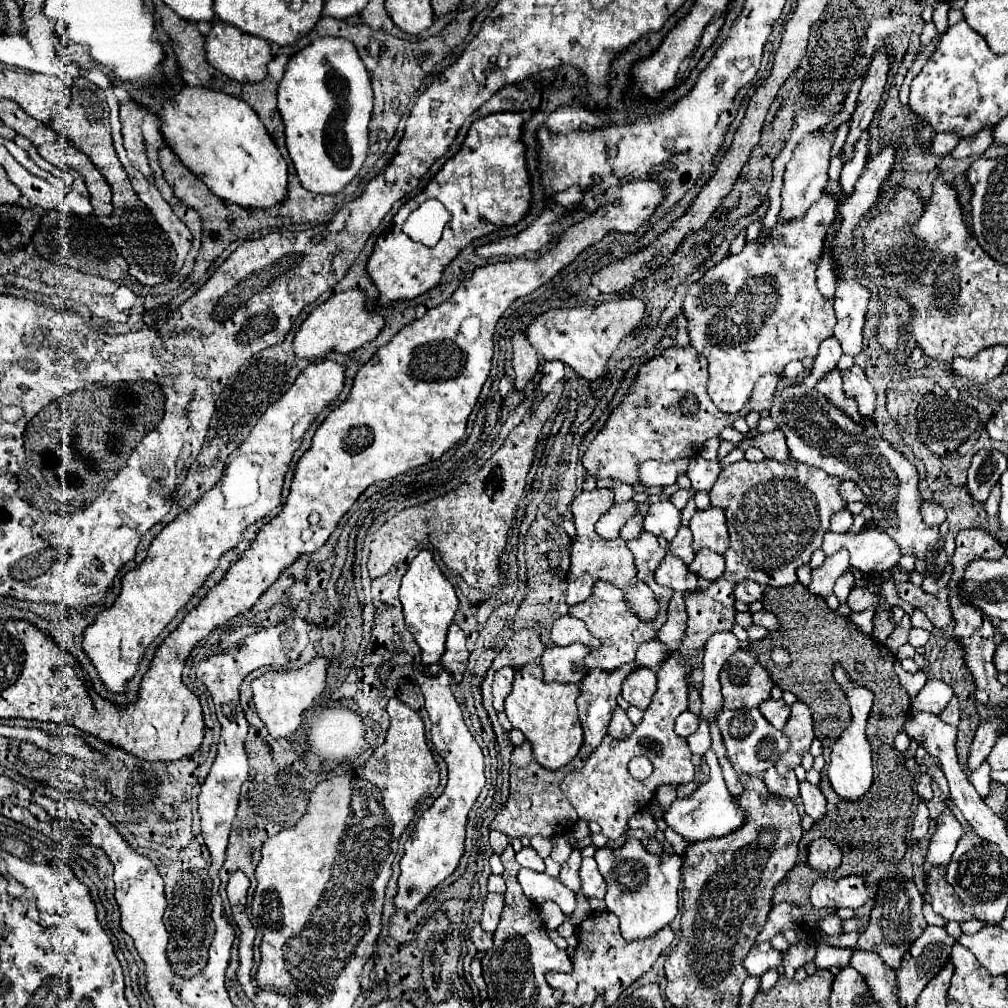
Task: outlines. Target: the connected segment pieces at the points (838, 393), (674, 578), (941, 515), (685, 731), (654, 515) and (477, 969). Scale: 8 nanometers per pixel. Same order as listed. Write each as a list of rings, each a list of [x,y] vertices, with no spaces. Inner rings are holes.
[[[833,370],[831,374],[827,374],[815,388],[817,388],[821,394],[825,394],[833,406],[841,408],[841,412],[845,412],[855,424],[865,426],[865,418],[861,418],[861,414],[857,412],[857,406],[851,404],[851,400],[845,396],[845,392],[843,392],[843,388],[841,388],[839,370]]]
[[[667,552],[663,562],[659,564],[659,568],[655,572],[655,580],[663,586],[673,588],[675,592],[685,592],[685,590],[697,588],[697,574],[689,572],[687,564],[671,552]]]
[[[923,502],[921,504],[921,516],[929,526],[939,526],[945,520],[945,510],[939,504]]]
[[[685,710],[685,712],[677,718],[677,734],[679,734],[679,736],[687,738],[687,736],[691,736],[697,728],[699,728],[699,716],[695,716],[693,712]]]
[[[669,500],[649,504],[649,512],[645,514],[647,532],[653,532],[655,536],[663,536],[665,540],[673,540],[679,524],[681,524],[681,512]]]
[[[477,958],[471,962],[471,976],[473,976],[473,982],[479,986],[481,998],[485,1000],[487,998],[487,986],[485,986],[485,980],[483,980],[483,974],[481,974],[481,962]]]

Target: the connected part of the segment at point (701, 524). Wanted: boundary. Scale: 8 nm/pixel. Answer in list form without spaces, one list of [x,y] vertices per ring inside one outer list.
[[[707,508],[697,510],[689,522],[689,528],[693,532],[693,548],[709,548],[713,552],[725,554],[729,548],[729,532],[725,524],[725,514],[721,508]]]

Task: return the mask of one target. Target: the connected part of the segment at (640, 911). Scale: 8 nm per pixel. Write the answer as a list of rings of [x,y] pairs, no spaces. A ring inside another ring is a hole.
[[[629,838],[621,848],[599,848],[595,854],[599,872],[607,882],[605,904],[621,922],[625,940],[641,940],[659,932],[679,912],[679,882],[681,882],[681,856],[675,852],[649,852],[639,838]]]

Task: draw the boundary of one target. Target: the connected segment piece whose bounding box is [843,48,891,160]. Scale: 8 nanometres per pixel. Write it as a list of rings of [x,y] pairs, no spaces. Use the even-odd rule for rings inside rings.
[[[881,48],[871,66],[869,66],[869,72],[865,74],[865,84],[859,92],[859,100],[857,100],[857,108],[855,108],[855,114],[853,114],[853,124],[851,124],[851,130],[849,130],[849,136],[845,140],[845,158],[851,160],[851,154],[853,154],[853,146],[859,138],[859,134],[871,124],[875,112],[879,110],[879,102],[881,102],[881,96],[885,92],[885,84],[887,84],[887,74],[889,74],[889,68],[891,68],[891,56],[887,52],[887,48]]]

